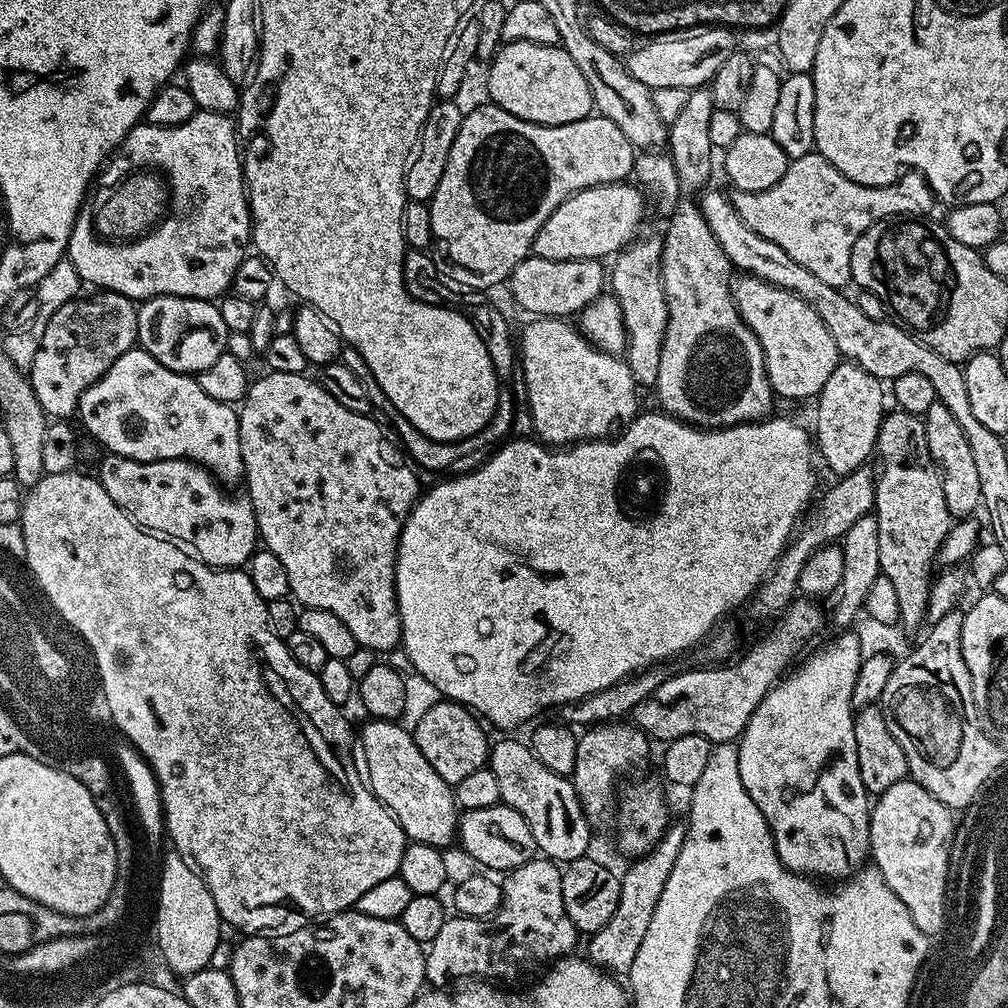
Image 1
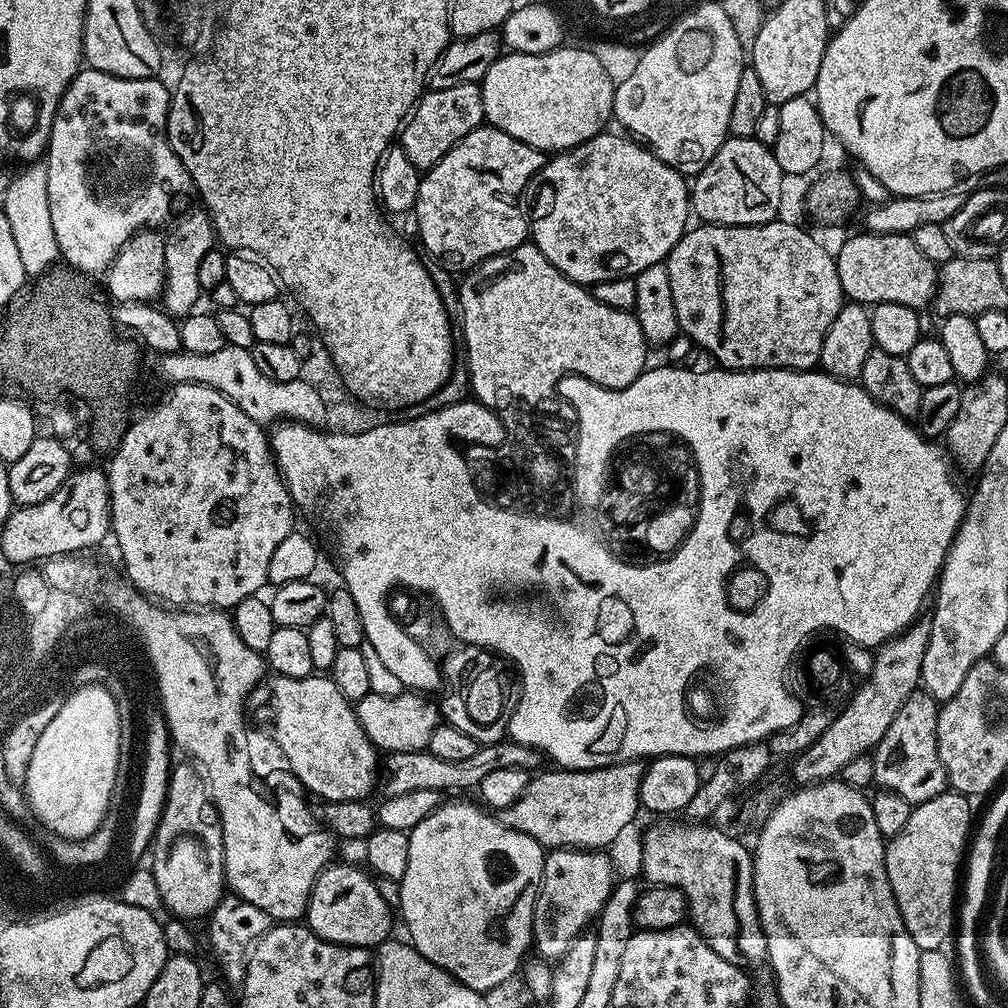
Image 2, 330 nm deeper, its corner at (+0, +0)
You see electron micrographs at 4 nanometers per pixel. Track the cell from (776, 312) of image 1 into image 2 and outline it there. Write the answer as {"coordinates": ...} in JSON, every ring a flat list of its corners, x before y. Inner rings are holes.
{"coordinates":[[777,218,775,220,771,220,769,224,705,224,701,223,700,228,695,228,695,226,689,227,687,231,685,231,682,239,676,243,674,246,674,250,668,256,666,261,666,265,668,267,669,278,670,278,670,289,673,294,674,300,674,308,677,311,677,322,679,324,679,331,683,333,683,335,688,336,689,339,692,340,693,345,705,348,706,351,709,352,710,355,713,356,715,363,717,365,723,366,728,370,743,370,746,368,794,368,797,370,812,370,817,367,820,363,820,355,822,354,822,342,826,338,826,330,830,330,830,322,834,322,834,318,838,314,838,310,840,307,846,303,846,297,844,291,842,290,842,282,838,282,838,270,836,269,836,257,830,251,827,252,826,249,823,248,822,245,819,244,818,241,815,240,814,237,811,236,810,233,807,232,804,228,799,228,796,224,787,224,784,221,784,218]]}

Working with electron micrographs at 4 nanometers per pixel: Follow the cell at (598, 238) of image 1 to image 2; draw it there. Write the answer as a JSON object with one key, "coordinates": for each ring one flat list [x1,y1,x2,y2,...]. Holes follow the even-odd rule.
{"coordinates":[[605,130,569,152,557,152,538,173,540,189,536,205,530,208,530,240,575,284,593,286,608,279,635,278,647,267,665,263,690,224,690,188,685,177,666,166,643,143,619,135]]}

